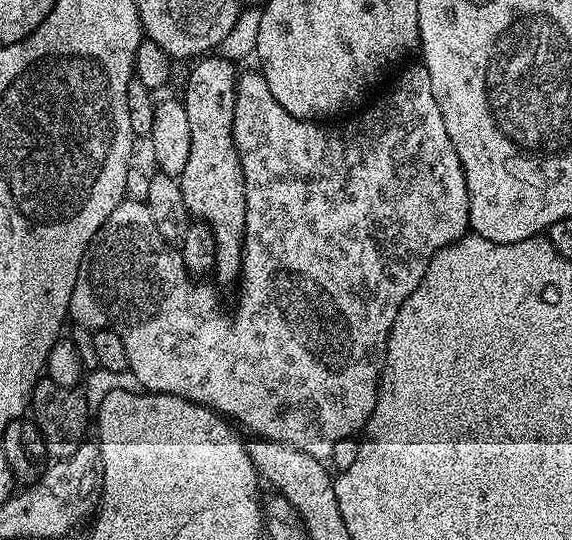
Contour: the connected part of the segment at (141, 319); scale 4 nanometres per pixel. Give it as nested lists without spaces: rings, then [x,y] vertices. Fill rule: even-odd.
[[[416,64],[402,71],[401,78],[394,83],[393,90],[386,97],[379,98],[373,106],[370,104],[362,108],[356,115],[340,123],[318,123],[292,117],[287,111],[283,111],[283,107],[279,107],[279,99],[271,95],[271,87],[267,87],[264,73],[242,72],[238,76],[233,138],[243,167],[247,215],[245,254],[241,260],[239,278],[241,306],[234,311],[233,317],[225,314],[225,309],[217,298],[218,290],[212,284],[196,285],[193,282],[196,280],[184,267],[162,271],[161,281],[165,284],[166,297],[145,297],[145,272],[149,269],[149,261],[145,257],[137,257],[137,205],[132,199],[123,200],[119,207],[115,207],[115,211],[105,220],[103,227],[89,244],[79,267],[79,275],[75,279],[75,291],[71,291],[69,317],[89,330],[113,329],[119,339],[123,339],[123,347],[127,347],[128,372],[139,379],[142,390],[150,393],[173,393],[177,397],[197,401],[216,409],[234,422],[242,421],[258,438],[282,441],[311,455],[316,461],[328,462],[335,445],[340,440],[360,434],[373,413],[377,402],[377,387],[381,384],[381,373],[385,370],[389,332],[395,323],[399,307],[403,307],[407,295],[411,295],[411,291],[419,287],[436,253],[470,232],[469,196],[463,167],[459,163],[459,155],[455,155],[451,135],[447,135],[439,103],[435,103],[435,91],[431,91],[431,75],[427,75],[424,64]]]

